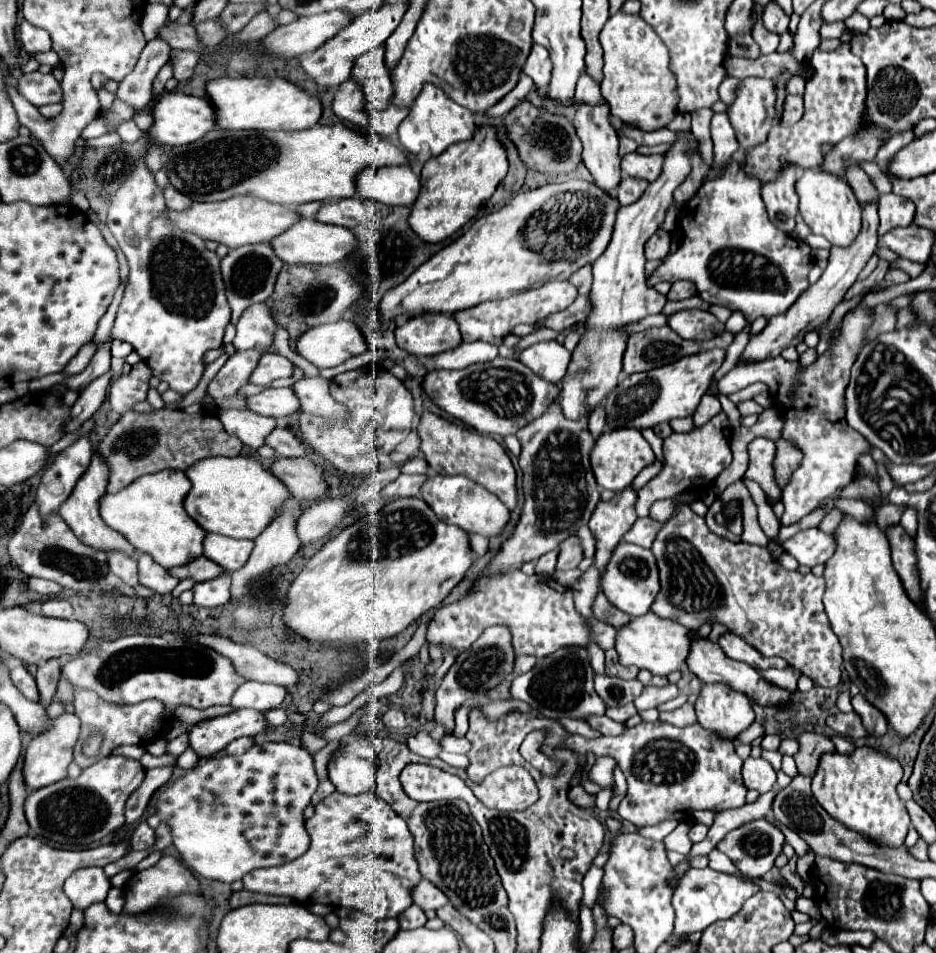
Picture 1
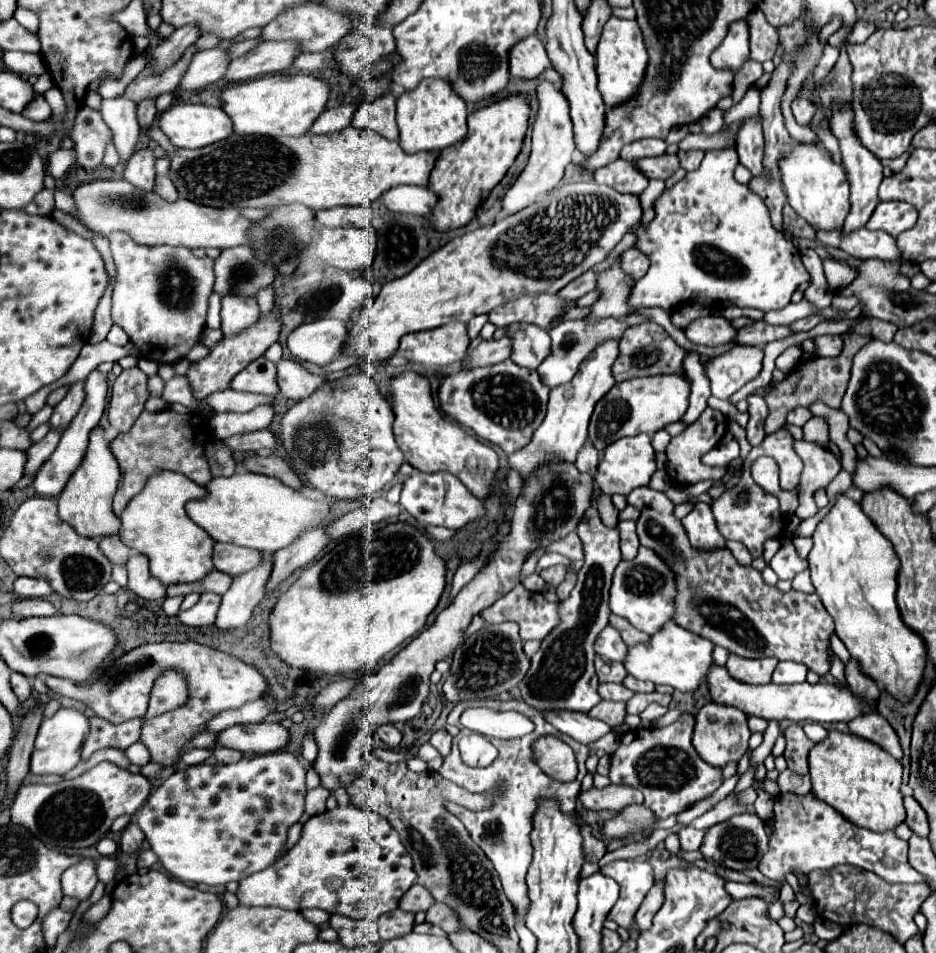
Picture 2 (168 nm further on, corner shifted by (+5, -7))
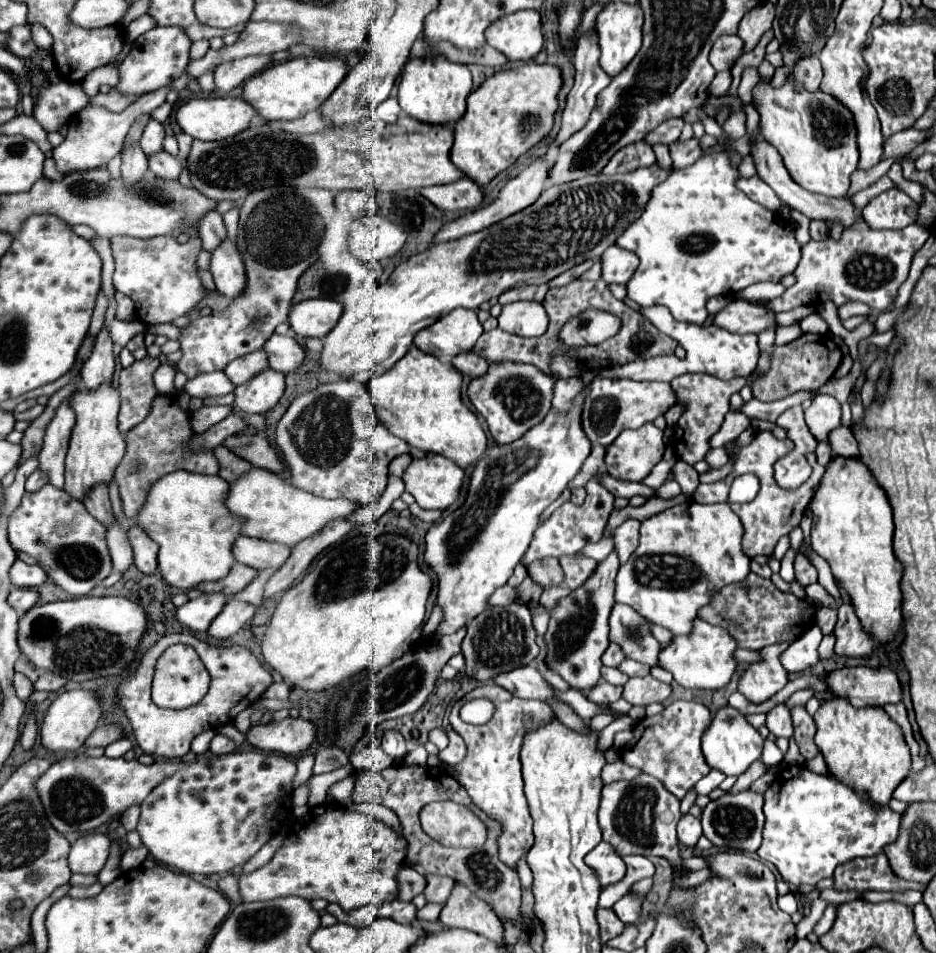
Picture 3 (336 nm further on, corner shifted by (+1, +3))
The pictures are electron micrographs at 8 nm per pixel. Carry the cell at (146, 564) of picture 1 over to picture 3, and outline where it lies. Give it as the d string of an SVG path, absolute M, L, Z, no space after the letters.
M134 525L128 531L128 539L130 539L132 551L134 551L134 565L138 567L140 573L152 575L158 569L158 563L156 563L158 545L138 525Z

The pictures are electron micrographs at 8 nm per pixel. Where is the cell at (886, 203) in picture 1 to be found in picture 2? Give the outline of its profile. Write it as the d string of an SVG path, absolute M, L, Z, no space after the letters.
M888 201L878 203L870 221L866 223L868 229L882 229L892 237L898 237L902 231L908 231L916 225L918 213L910 203L904 201Z

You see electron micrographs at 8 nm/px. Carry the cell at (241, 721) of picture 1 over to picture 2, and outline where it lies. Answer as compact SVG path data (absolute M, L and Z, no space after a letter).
M258 723L252 727L234 727L218 735L218 745L236 749L240 753L274 753L290 743L290 733L280 723Z

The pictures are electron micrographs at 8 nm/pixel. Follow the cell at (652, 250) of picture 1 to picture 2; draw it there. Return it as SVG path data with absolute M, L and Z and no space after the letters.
M628 249L620 255L620 269L632 277L634 281L638 281L640 277L646 275L648 269L648 261L646 257L642 257L642 253L638 253L638 249Z

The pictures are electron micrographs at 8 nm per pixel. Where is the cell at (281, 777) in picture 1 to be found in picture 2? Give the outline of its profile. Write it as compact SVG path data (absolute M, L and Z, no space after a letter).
M286 751L270 755L242 757L230 765L194 765L178 769L170 775L136 813L136 823L144 831L150 849L156 853L162 867L184 883L226 885L228 881L242 881L244 877L270 867L286 841L288 827L304 813L306 797L306 769Z

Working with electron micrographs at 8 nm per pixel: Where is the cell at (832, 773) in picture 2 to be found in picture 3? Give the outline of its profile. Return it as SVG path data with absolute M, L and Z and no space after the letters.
M832 697L814 715L818 733L816 747L824 755L828 775L858 787L870 795L870 803L876 807L886 807L892 799L894 787L906 779L910 773L910 751L904 743L900 727L878 707L854 709L844 699Z

